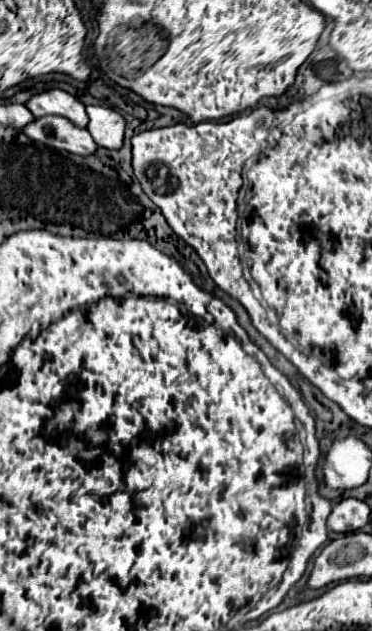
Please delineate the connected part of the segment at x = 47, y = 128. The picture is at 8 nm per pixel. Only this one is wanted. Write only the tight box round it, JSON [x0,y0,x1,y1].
[23,116,99,156]

